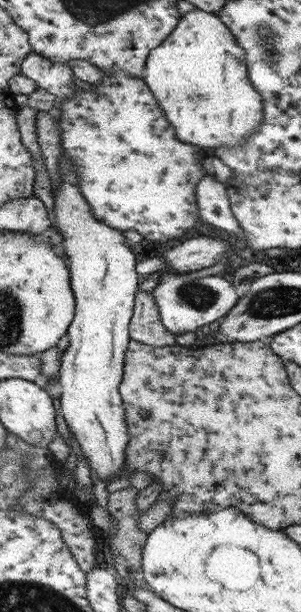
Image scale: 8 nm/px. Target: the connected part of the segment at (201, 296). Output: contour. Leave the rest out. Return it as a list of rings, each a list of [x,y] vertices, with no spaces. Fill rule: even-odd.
[[[160,272],[157,286],[152,295],[159,308],[159,317],[165,328],[175,335],[197,328],[208,330],[235,308],[240,300],[235,287],[218,275],[192,278],[184,273]]]

